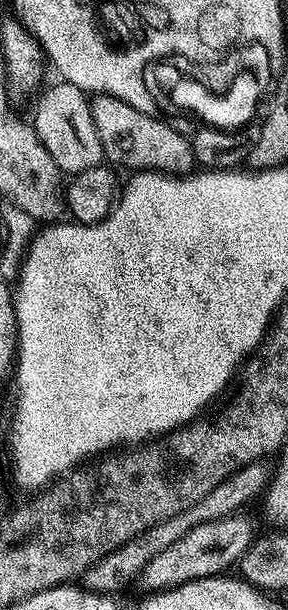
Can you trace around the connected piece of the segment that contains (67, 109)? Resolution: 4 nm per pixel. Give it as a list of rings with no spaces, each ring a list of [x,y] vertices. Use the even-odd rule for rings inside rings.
[[[58,81],[39,99],[35,107],[33,126],[41,145],[49,149],[49,157],[68,176],[93,169],[104,162],[101,137],[97,137],[97,125],[93,125],[88,96],[77,85]]]

